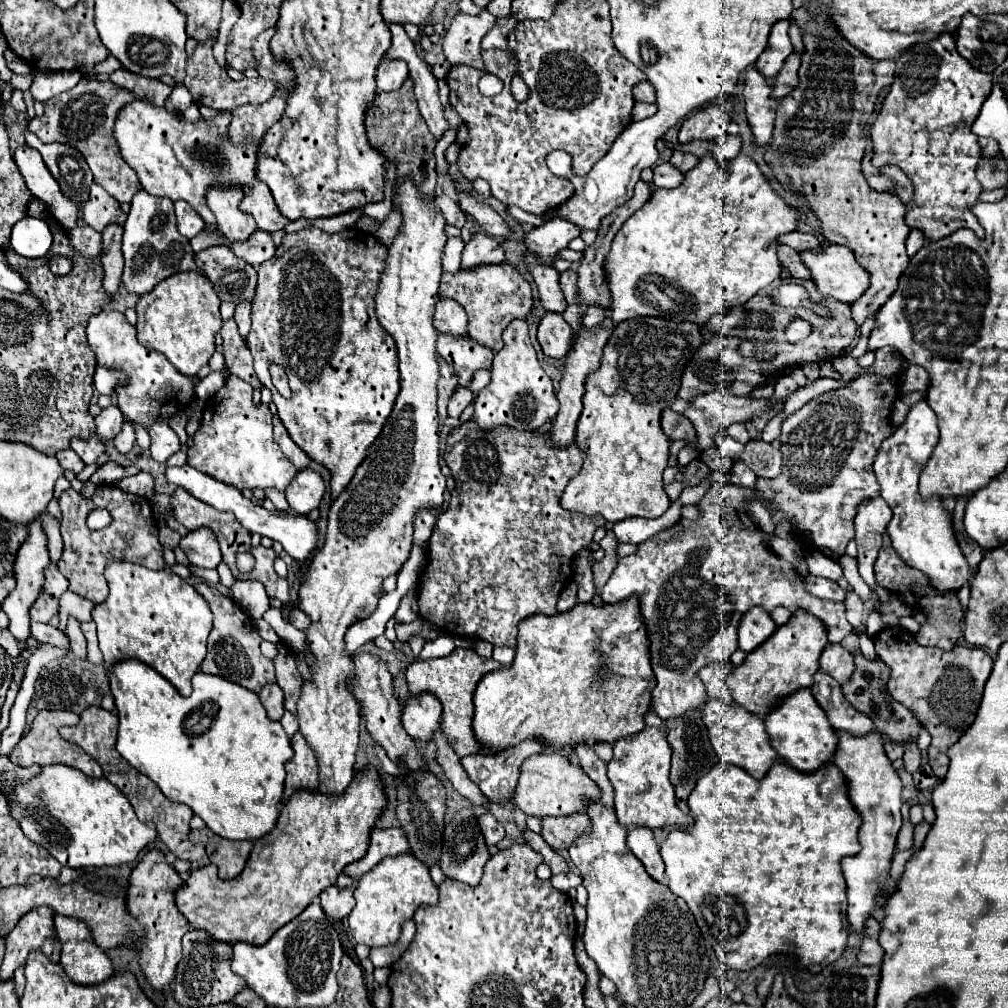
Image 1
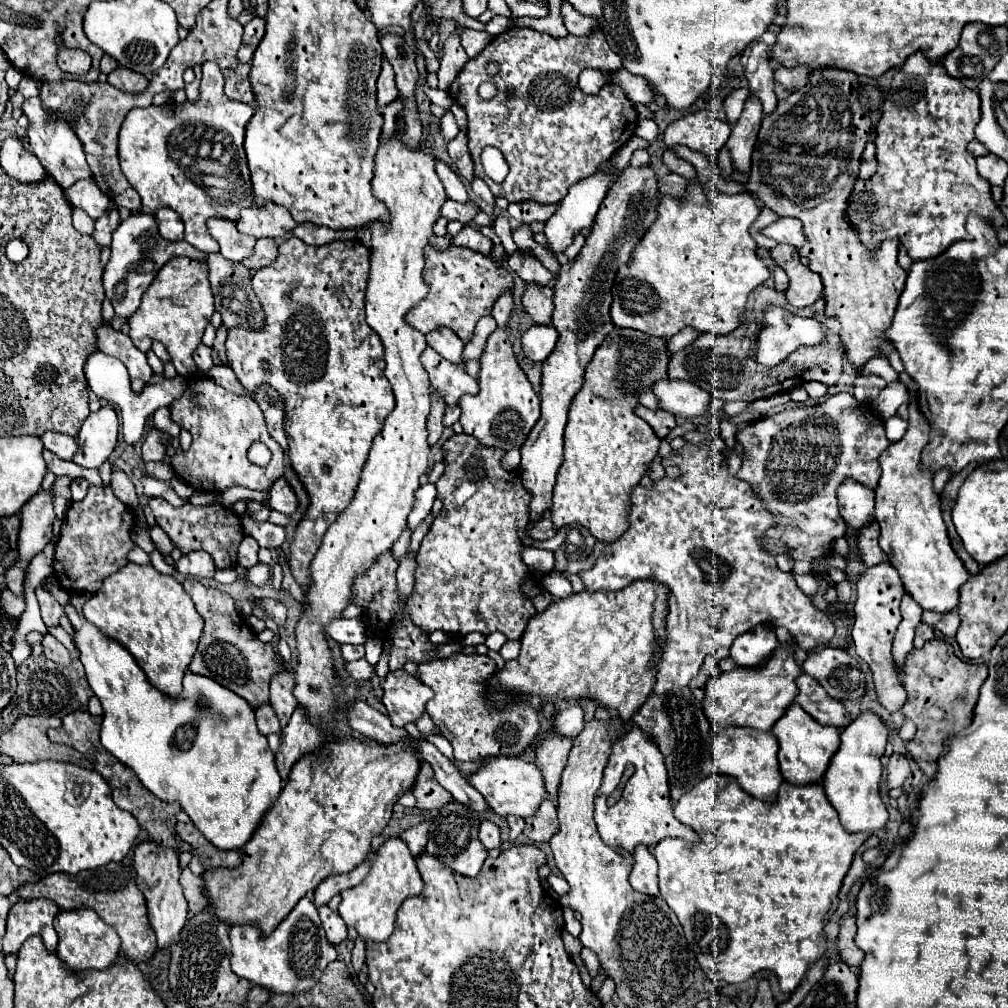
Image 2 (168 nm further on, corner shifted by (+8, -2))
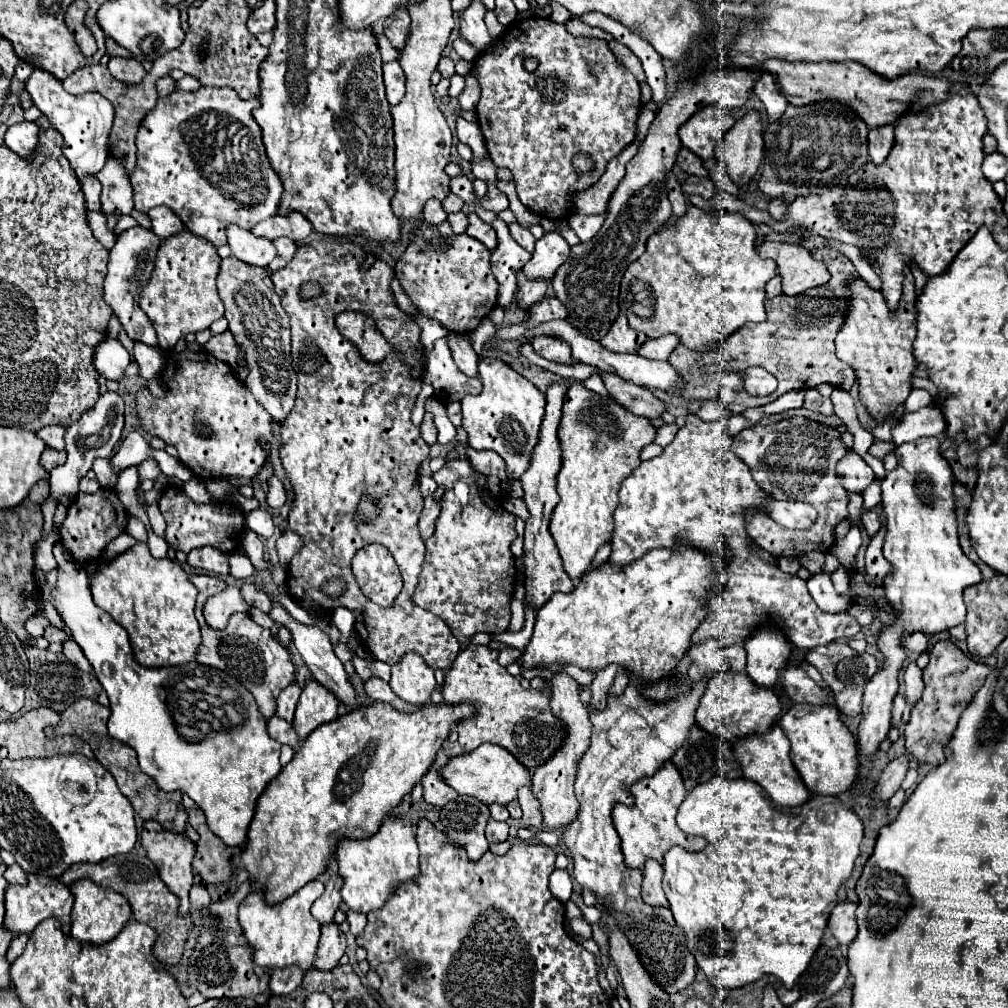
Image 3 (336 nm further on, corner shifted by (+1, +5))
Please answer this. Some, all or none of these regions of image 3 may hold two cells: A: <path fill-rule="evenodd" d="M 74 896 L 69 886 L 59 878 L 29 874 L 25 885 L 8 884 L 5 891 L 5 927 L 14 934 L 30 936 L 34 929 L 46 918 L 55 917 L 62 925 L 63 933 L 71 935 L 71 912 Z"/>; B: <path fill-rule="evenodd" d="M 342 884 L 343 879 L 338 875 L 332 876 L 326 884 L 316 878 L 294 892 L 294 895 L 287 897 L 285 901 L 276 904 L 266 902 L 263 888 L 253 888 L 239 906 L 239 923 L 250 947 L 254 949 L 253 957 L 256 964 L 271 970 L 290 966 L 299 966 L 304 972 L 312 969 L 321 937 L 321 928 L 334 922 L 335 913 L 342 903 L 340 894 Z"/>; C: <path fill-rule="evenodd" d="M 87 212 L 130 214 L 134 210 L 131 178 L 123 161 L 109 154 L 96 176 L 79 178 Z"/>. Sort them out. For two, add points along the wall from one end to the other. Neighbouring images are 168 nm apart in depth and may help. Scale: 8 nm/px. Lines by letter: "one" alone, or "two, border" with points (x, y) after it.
A: one
B: two, border (325, 884), (323, 892), (310, 907), (311, 915), (321, 927)
C: two, border (96, 176), (95, 178), (101, 186), (101, 210)

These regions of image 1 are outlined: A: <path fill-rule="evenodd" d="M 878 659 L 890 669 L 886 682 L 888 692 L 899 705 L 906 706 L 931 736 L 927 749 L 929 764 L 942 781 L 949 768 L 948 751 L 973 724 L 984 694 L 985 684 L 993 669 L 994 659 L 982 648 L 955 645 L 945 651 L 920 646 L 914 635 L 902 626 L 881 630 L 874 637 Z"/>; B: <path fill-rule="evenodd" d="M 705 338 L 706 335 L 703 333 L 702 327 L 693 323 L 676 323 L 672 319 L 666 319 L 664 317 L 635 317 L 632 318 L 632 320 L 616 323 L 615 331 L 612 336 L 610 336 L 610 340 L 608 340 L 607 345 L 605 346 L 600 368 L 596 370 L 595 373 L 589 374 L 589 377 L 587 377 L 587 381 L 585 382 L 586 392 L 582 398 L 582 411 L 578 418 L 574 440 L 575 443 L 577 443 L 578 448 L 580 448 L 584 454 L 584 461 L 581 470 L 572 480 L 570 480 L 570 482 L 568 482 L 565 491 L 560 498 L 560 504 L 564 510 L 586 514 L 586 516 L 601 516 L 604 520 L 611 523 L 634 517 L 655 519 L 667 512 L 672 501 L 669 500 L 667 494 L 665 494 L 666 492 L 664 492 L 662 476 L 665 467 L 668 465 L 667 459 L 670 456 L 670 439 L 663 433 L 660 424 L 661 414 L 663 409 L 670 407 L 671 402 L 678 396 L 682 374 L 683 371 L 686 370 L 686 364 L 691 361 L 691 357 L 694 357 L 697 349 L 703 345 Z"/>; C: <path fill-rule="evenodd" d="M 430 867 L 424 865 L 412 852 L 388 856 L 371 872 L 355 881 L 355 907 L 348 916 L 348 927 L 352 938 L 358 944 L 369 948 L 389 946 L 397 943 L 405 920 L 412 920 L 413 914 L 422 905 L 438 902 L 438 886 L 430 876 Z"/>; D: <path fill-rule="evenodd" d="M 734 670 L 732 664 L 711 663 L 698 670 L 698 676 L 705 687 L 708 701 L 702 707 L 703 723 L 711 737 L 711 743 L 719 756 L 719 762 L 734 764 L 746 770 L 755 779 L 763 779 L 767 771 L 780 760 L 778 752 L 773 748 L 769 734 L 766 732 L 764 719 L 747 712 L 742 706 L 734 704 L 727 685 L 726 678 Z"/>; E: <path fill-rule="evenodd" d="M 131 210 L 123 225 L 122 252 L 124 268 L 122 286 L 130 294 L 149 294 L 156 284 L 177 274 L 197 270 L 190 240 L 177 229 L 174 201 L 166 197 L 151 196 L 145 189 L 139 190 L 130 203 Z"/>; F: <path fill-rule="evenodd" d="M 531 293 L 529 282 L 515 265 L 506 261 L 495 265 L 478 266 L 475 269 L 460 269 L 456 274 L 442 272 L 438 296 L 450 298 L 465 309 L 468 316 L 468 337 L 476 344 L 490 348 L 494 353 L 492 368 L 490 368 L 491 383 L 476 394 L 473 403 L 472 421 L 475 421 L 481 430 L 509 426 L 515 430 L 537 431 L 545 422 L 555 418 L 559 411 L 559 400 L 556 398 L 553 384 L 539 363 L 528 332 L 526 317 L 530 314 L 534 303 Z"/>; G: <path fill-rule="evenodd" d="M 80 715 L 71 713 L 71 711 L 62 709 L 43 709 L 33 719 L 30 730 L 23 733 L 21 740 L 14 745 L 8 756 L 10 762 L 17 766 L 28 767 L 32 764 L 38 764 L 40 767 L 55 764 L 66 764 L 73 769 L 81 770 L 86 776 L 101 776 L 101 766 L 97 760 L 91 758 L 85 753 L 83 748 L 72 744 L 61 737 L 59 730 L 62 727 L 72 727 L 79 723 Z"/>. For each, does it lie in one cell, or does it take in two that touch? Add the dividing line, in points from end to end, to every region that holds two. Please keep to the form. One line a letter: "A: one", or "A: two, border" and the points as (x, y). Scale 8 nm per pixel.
A: one
B: one
C: one
D: two, border (708, 699), (717, 698), (728, 704), (733, 703)
E: one
F: two, border (525, 319), (514, 318), (502, 330), (502, 346), (494, 353)
G: one

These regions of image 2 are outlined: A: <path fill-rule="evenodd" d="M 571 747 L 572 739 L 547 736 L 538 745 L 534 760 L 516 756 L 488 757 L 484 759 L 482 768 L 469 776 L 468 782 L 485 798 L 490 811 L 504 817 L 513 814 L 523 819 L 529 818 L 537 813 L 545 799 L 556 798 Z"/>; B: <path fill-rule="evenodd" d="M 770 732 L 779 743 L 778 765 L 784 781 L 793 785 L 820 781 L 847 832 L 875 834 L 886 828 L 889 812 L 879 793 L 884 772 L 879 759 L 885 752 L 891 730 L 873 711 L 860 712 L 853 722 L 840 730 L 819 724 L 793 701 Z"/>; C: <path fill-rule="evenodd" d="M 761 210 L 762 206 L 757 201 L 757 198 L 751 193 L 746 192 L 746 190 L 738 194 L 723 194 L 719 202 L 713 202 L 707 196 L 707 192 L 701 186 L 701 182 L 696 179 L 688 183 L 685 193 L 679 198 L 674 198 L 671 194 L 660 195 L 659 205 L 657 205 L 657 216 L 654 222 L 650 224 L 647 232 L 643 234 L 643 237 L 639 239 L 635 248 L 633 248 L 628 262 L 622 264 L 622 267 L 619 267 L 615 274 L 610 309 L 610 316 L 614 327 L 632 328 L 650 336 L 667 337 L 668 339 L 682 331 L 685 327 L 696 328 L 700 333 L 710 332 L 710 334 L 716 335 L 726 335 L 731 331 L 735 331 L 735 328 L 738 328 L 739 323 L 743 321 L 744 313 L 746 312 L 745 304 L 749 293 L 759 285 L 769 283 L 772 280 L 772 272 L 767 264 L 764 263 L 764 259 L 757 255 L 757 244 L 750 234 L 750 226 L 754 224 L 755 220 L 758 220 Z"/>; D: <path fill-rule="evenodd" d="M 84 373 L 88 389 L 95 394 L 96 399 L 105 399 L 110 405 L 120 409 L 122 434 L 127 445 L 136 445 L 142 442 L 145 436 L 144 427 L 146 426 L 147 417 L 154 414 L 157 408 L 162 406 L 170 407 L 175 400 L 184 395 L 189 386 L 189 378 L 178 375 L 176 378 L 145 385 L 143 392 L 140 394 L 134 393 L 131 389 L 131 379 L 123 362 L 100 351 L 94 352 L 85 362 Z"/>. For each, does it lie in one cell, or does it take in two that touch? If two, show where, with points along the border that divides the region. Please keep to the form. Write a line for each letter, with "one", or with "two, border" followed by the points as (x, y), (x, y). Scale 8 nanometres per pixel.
A: two, border (533, 760), (542, 772), (545, 789), (549, 797)
B: two, border (841, 730), (838, 748), (830, 758), (821, 781)
C: one
D: one

